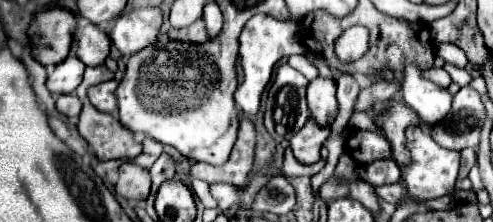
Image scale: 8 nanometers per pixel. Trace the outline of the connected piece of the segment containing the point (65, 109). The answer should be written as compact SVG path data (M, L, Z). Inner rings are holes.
M70 93L70 95L60 95L60 97L56 99L56 109L58 109L62 115L66 115L68 119L76 119L76 117L80 115L80 111L82 111L82 103L80 103L80 99L78 99L74 93Z

